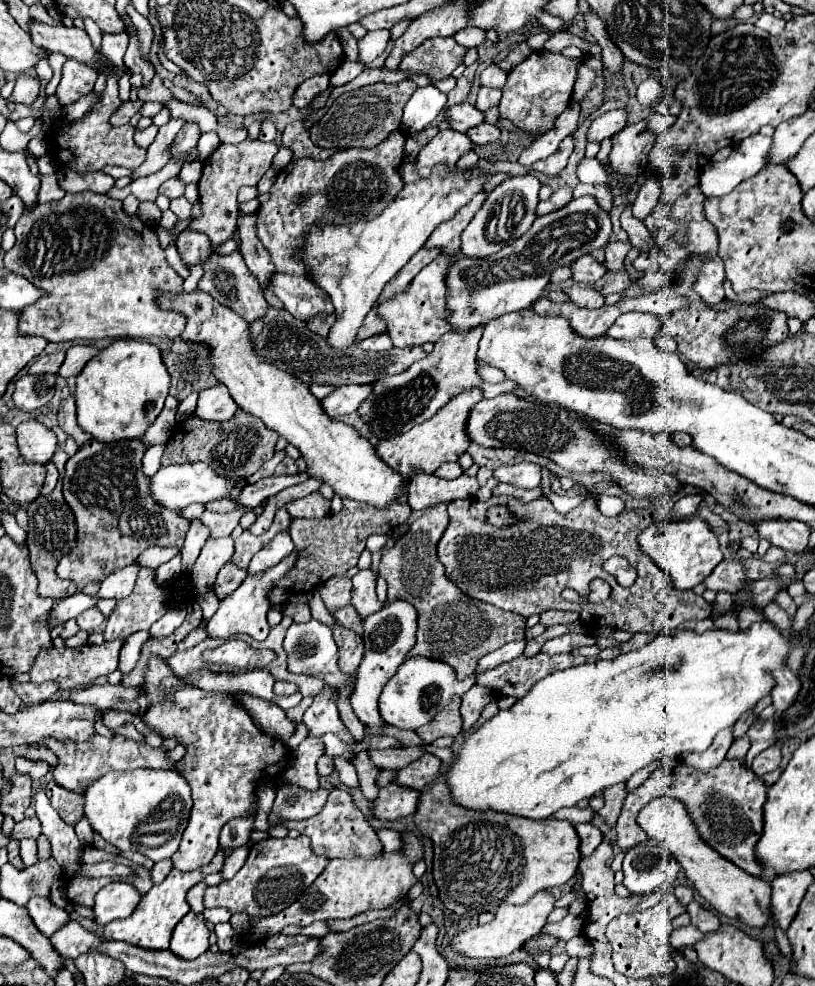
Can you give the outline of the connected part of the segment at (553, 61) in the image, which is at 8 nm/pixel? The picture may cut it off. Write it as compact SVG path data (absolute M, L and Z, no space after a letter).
M538 49L508 73L508 81L502 89L498 111L504 119L514 123L522 131L542 135L554 129L554 121L558 119L558 115L568 109L576 77L578 77L578 59L568 59L562 53Z

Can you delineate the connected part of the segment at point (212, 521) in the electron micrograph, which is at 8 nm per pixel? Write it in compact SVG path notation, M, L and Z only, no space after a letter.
M236 509L232 513L214 513L214 511L206 511L200 521L204 527L210 529L208 539L220 539L220 537L230 537L232 529L238 525L238 519L244 515L244 509Z

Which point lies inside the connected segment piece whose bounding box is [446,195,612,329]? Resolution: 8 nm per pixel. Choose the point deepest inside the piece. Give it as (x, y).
(479, 290)

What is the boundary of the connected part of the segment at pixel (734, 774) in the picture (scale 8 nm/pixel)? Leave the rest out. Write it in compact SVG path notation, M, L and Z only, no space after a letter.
M724 761L722 765L718 765L708 773L688 769L688 765L678 765L674 773L660 767L644 781L644 785L628 793L628 797L624 799L622 813L616 823L616 831L618 831L616 843L622 849L630 849L638 843L644 843L648 837L636 825L638 811L654 797L672 797L672 799L680 799L686 805L690 817L696 821L700 829L702 839L708 845L712 845L712 849L716 849L722 857L730 859L746 873L760 877L764 865L756 857L756 843L762 837L762 829L764 829L762 809L766 803L766 795L768 795L766 785L762 783L760 777L748 771L744 761Z

